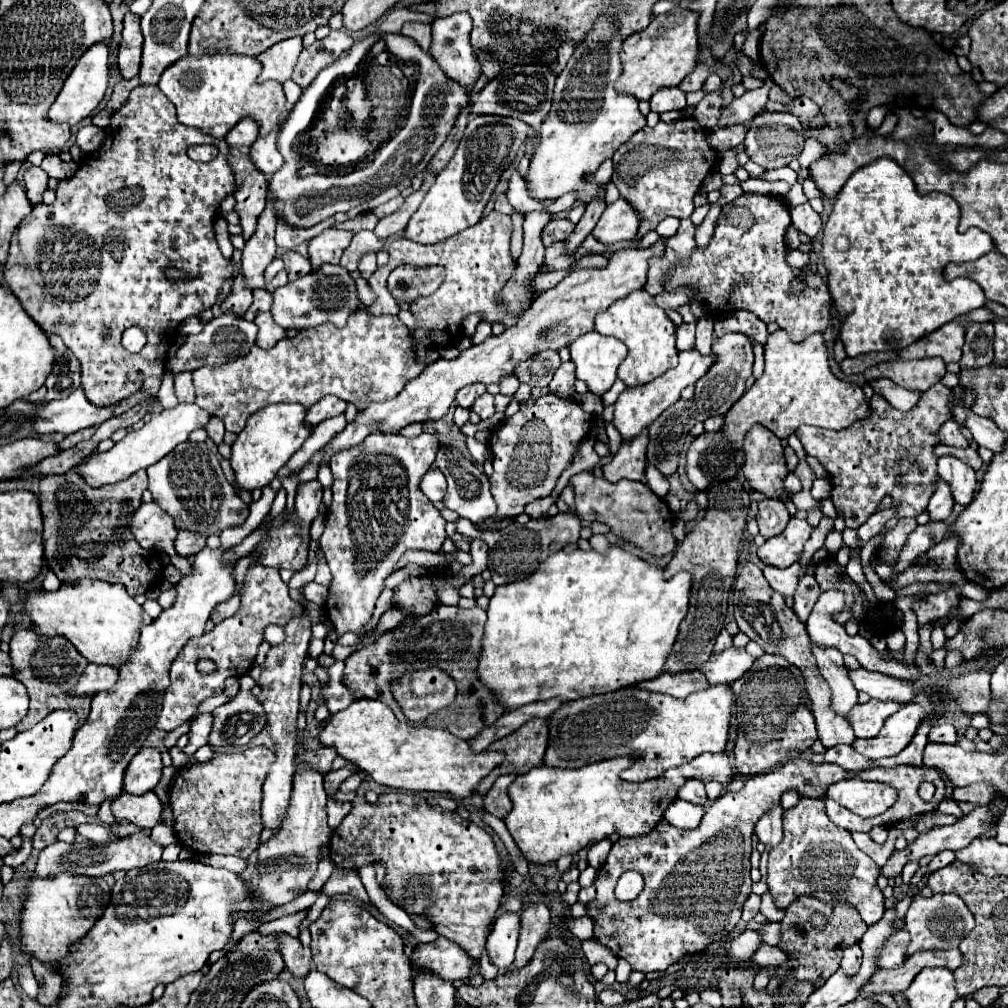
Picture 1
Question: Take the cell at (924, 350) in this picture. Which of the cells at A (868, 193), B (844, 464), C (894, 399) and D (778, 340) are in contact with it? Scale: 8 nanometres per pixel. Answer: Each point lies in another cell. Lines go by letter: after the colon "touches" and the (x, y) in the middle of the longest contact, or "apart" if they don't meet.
A: touches (926, 334)
B: apart
C: apart
D: apart

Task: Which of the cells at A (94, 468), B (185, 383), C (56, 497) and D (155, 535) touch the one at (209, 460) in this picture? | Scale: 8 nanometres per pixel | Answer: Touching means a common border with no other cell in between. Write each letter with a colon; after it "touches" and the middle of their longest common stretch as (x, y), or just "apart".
A: touches (166, 455)
B: apart
C: touches (147, 478)
D: touches (167, 512)

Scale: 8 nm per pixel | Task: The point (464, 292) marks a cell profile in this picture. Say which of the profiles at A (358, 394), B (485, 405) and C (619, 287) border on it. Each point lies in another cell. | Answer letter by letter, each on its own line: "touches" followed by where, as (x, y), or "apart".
A: touches (379, 315)
B: apart
C: touches (520, 318)

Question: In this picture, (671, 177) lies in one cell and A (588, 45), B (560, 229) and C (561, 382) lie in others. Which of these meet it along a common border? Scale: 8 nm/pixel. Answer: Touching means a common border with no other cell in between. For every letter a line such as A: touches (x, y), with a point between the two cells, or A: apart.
A: touches (627, 139)
B: apart
C: apart

